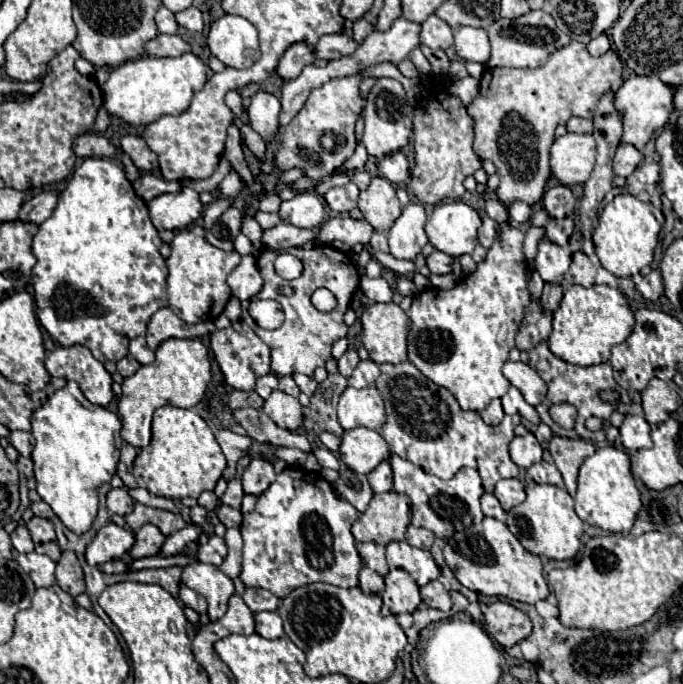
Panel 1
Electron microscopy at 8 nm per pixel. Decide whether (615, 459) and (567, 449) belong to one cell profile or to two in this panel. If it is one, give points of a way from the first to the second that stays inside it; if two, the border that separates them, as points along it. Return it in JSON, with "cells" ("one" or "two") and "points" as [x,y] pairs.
{"cells":"two","points":[[573,497],[576,495],[577,492],[577,479],[579,476],[580,466],[584,463],[584,460],[587,459],[588,456],[594,454],[598,445]]}

